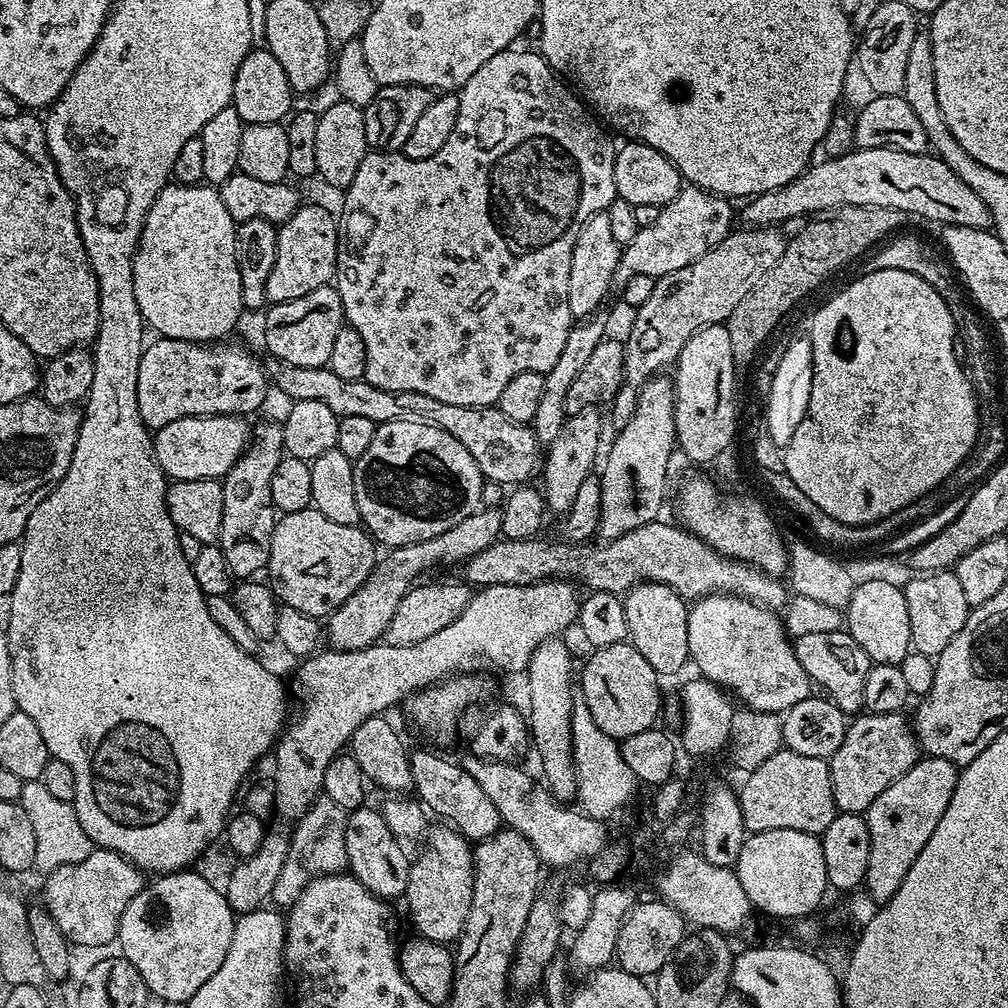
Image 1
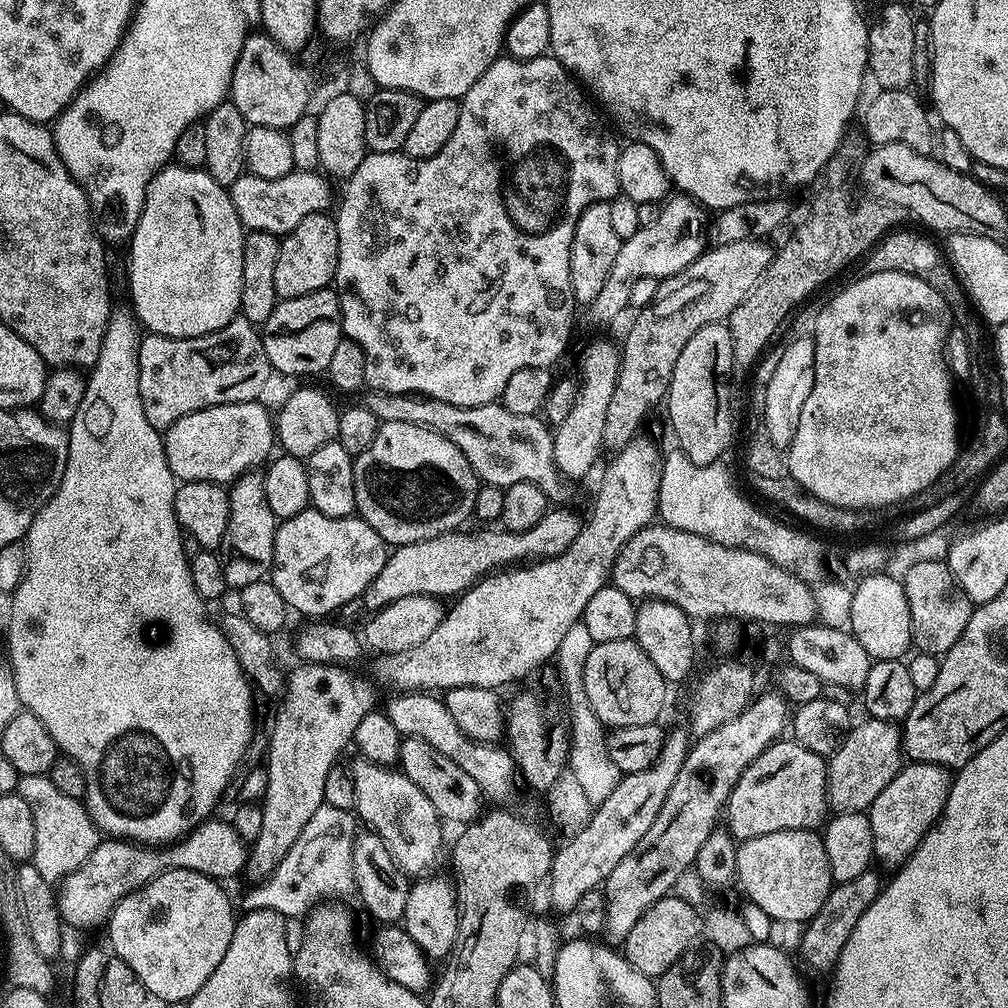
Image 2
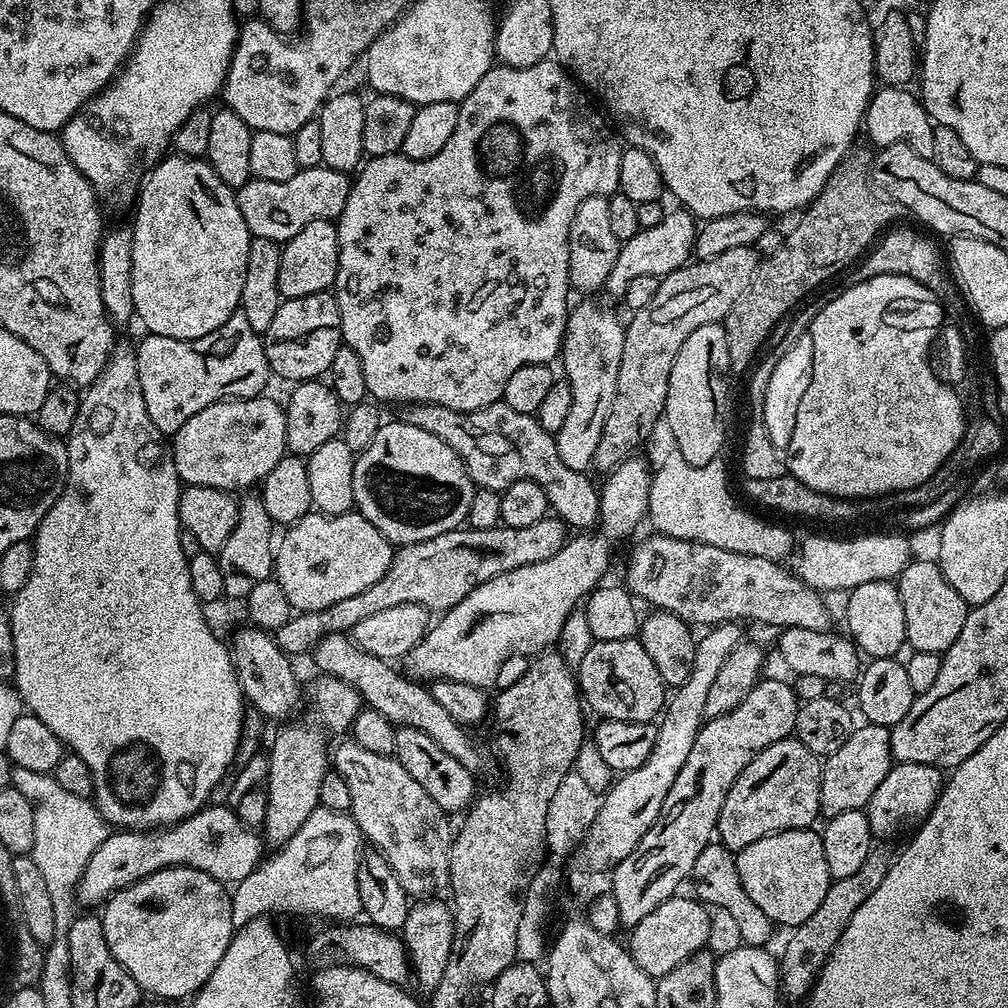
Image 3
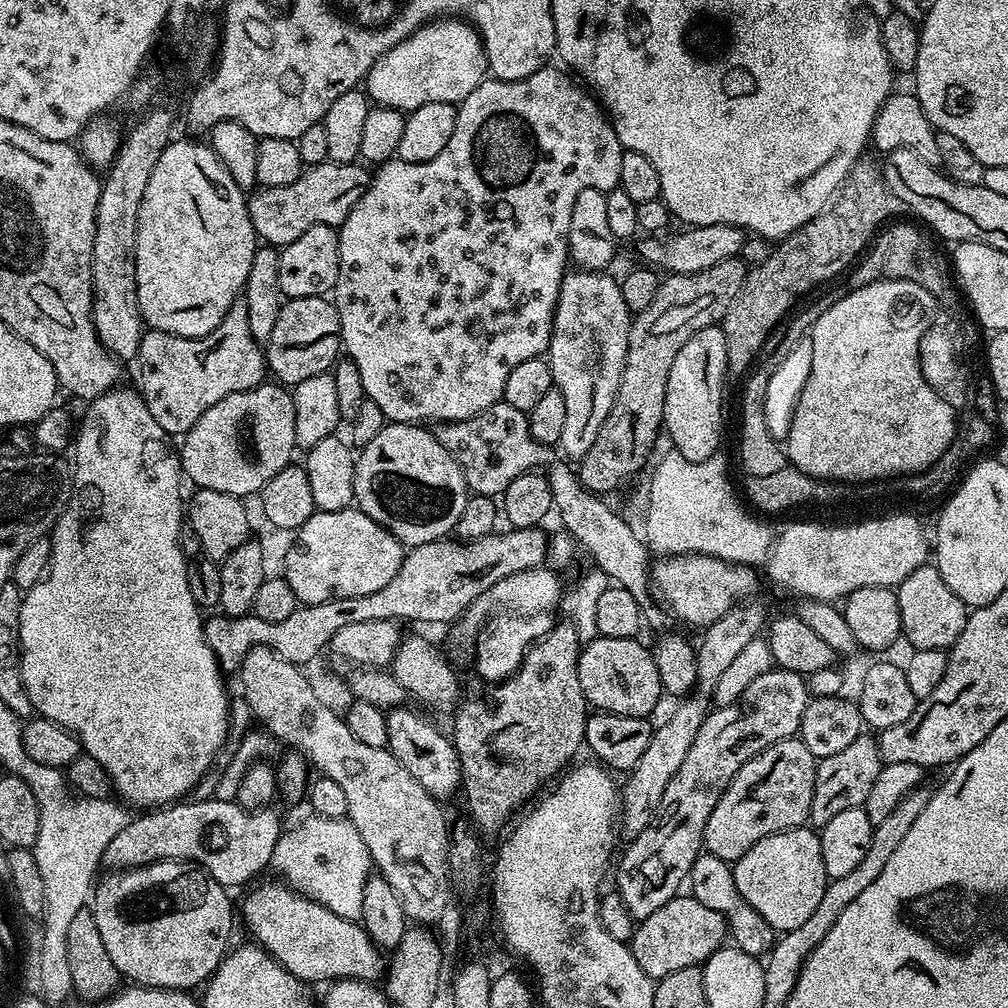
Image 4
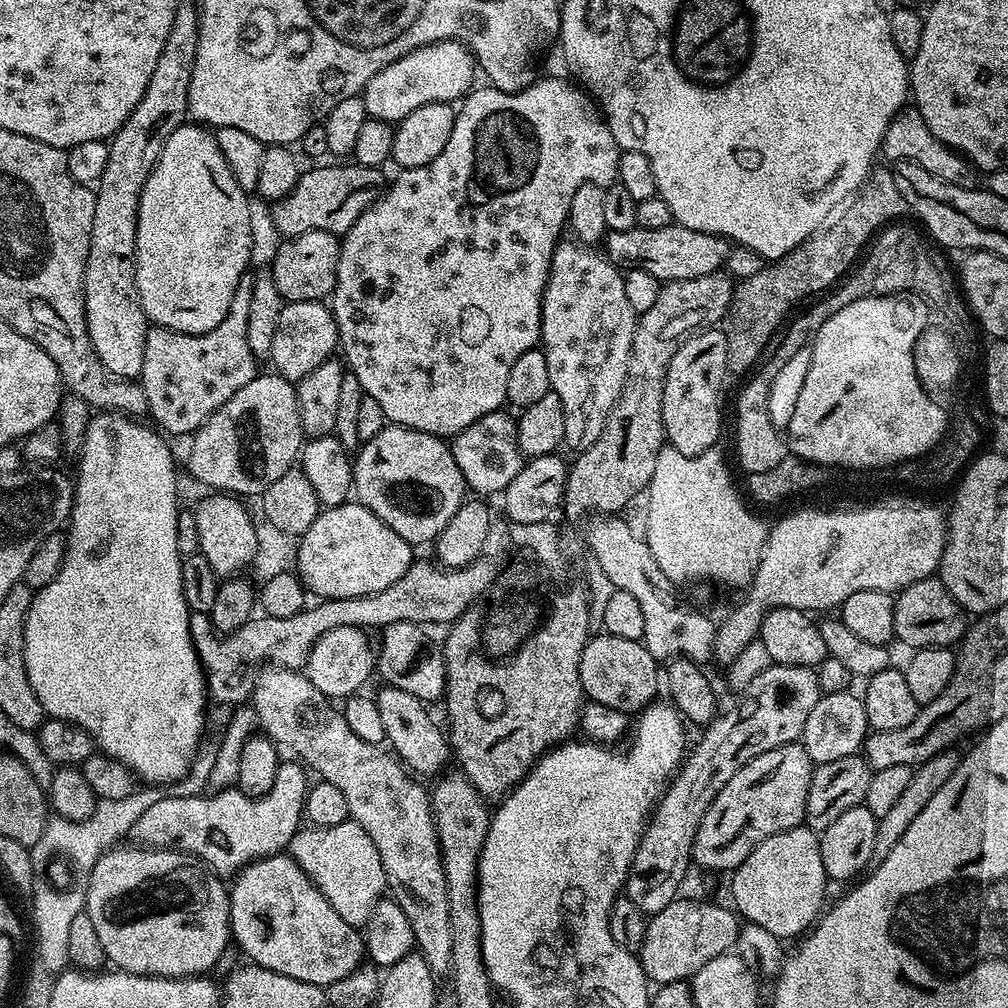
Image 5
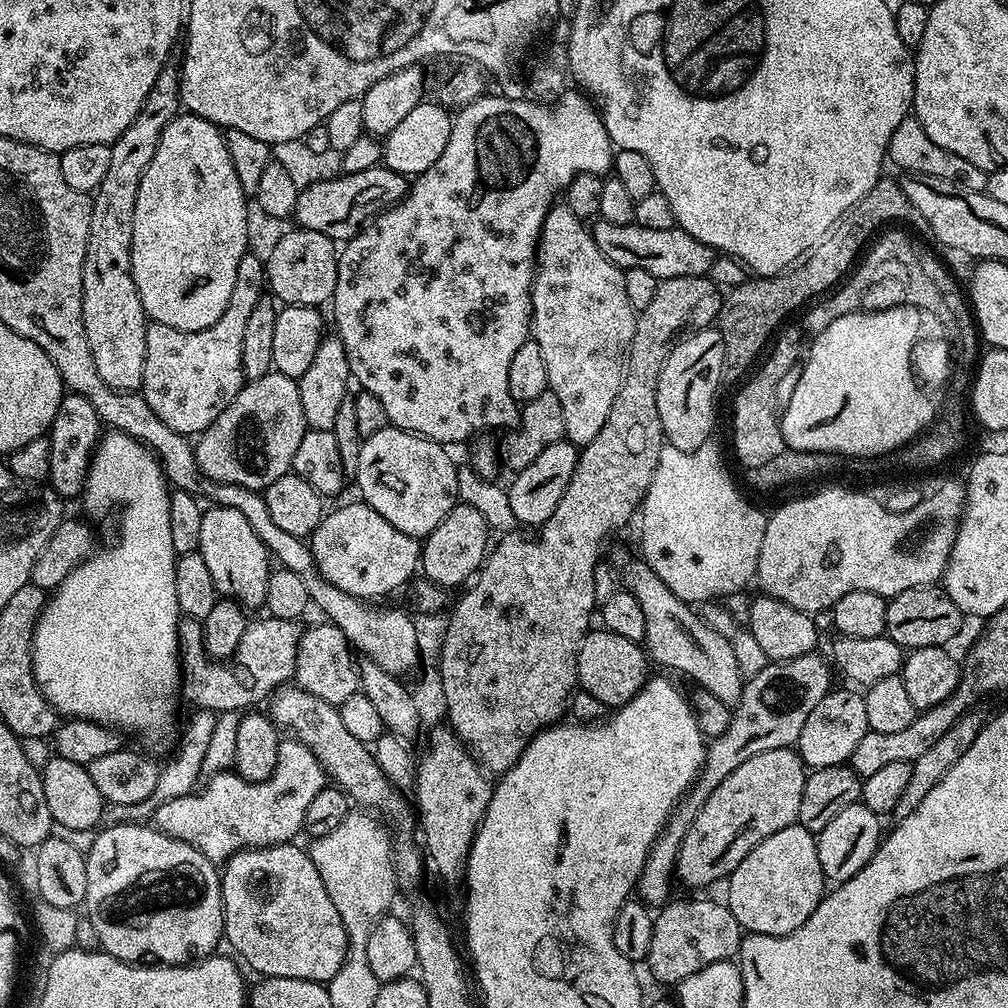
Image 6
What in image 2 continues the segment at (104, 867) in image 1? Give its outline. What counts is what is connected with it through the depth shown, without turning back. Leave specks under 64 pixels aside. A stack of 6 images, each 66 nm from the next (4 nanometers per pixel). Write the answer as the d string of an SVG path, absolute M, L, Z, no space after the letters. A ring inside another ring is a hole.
M209 818L192 833L173 846L155 850L135 842L119 838L101 839L99 846L78 866L78 870L63 877L58 888L60 919L72 928L96 928L107 925L113 910L126 894L146 886L163 872L171 868L194 870L203 876L211 876L217 882L224 882L227 876L240 876L246 863L246 844L232 829L227 819Z

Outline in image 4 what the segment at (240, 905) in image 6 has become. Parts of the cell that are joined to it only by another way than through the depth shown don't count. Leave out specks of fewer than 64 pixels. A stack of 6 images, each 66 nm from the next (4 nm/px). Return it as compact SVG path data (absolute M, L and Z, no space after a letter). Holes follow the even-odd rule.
M271 879L247 889L244 924L252 931L251 939L270 953L283 968L290 970L290 974L305 982L376 982L379 976L381 979L385 975L385 953L370 939L363 924L342 918L334 914L334 910L326 910L326 906L296 892L279 879Z

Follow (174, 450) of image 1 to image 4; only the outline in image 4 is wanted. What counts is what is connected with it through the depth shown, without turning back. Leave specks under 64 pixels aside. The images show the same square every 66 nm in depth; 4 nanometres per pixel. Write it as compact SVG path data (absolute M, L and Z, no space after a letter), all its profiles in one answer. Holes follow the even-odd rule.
M265 382L257 388L230 394L222 398L221 402L210 406L195 426L184 434L181 443L183 444L178 452L181 471L187 479L189 477L194 482L195 487L219 490L241 498L248 497L248 494L255 495L270 478L291 463L292 454L296 451L292 393L279 383Z

